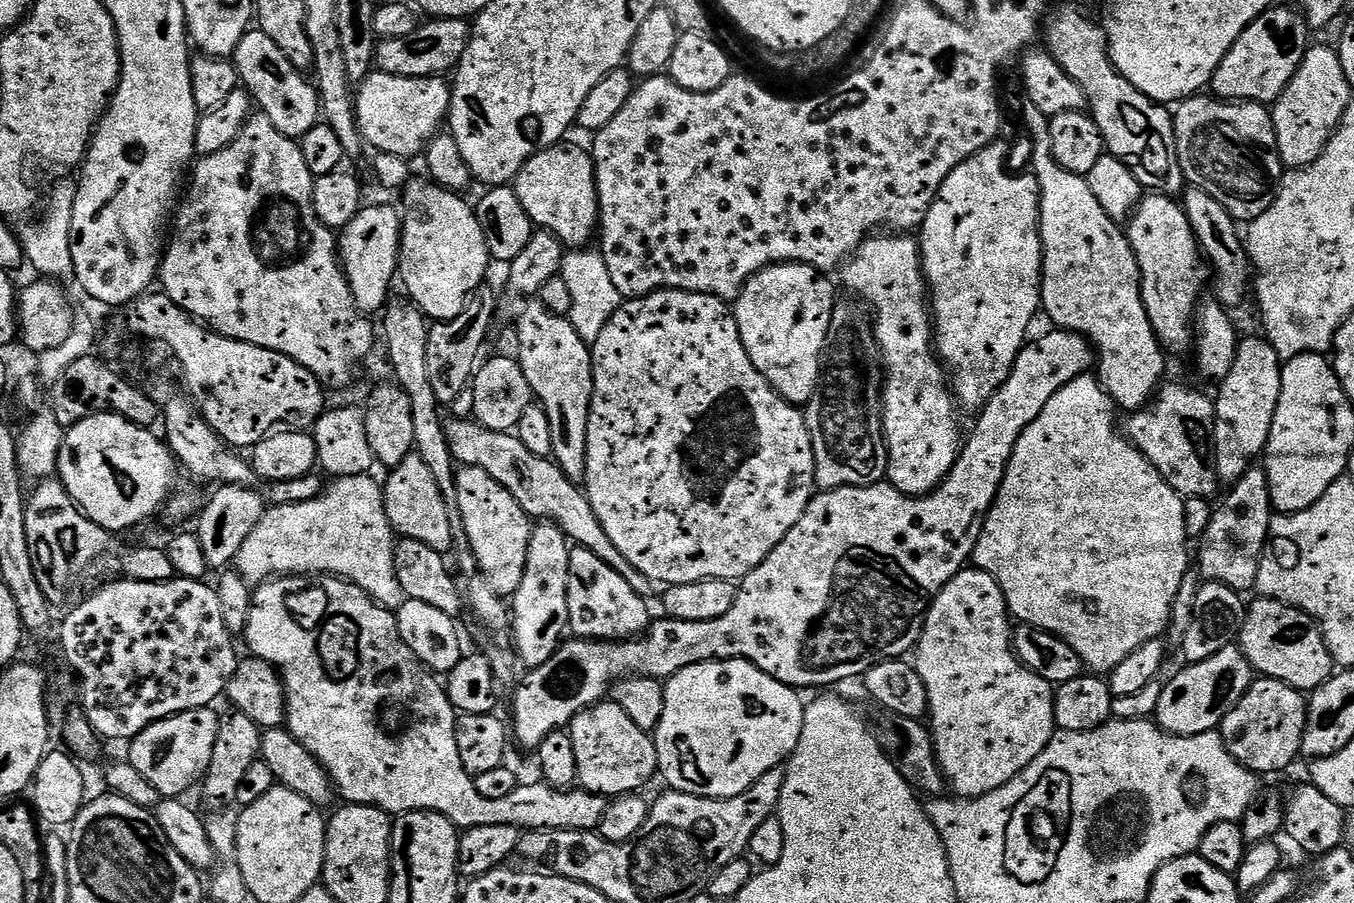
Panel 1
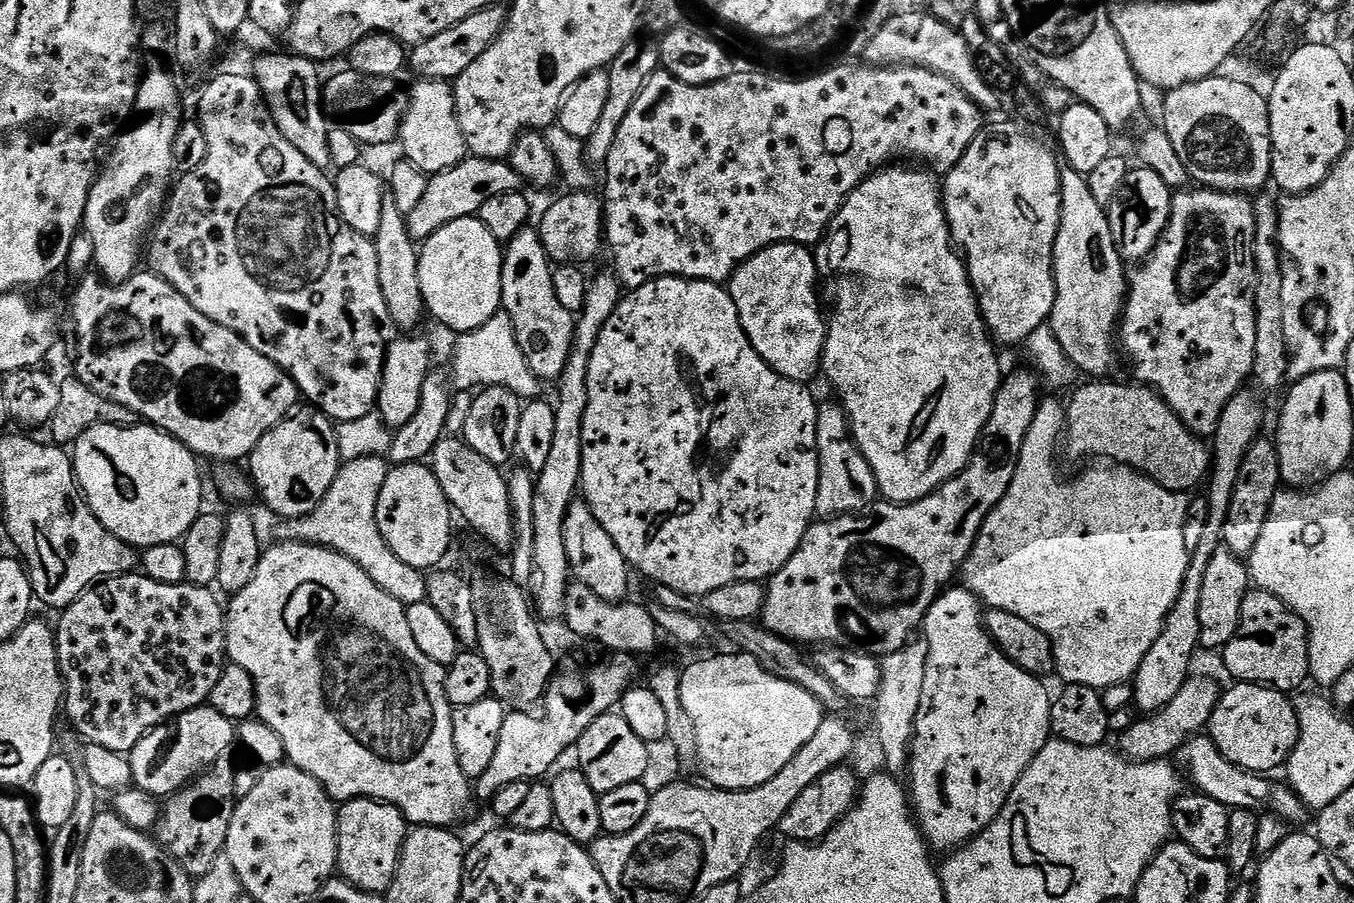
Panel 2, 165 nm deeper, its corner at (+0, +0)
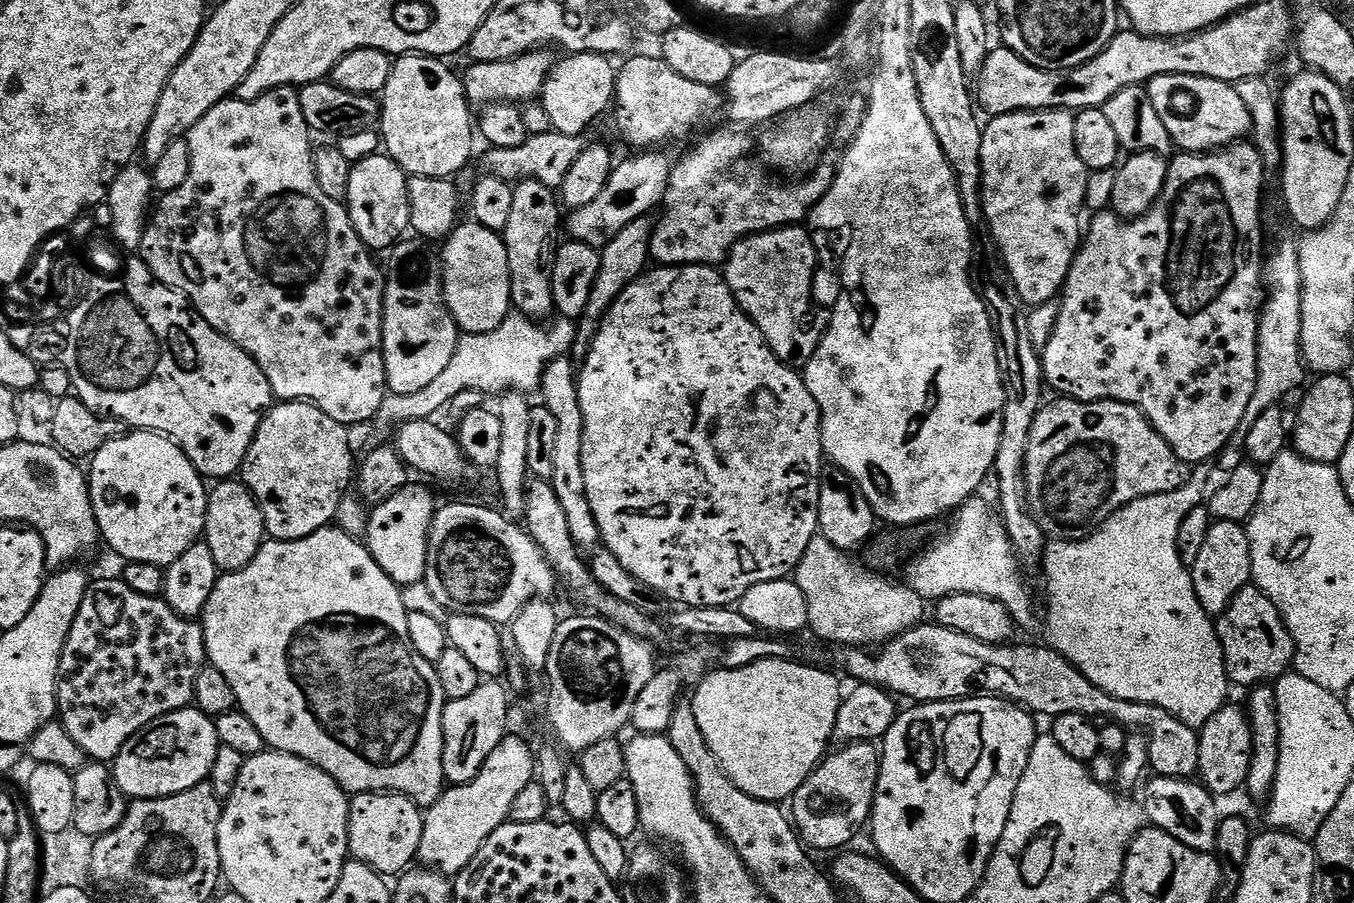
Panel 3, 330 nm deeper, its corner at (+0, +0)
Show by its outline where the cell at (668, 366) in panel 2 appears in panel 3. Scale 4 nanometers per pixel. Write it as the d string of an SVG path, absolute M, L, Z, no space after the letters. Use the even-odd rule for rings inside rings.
M682 264L682 265L679 265L679 266L656 266L656 267L653 267L653 268L652 268L652 269L651 269L651 270L648 270L648 271L645 271L645 273L644 273L644 275L643 275L643 276L641 276L641 277L640 277L640 279L638 279L638 280L636 280L636 281L635 281L635 282L633 282L633 283L632 283L632 285L630 285L630 286L629 286L629 287L628 287L628 288L627 288L627 289L626 289L626 290L622 290L622 294L621 294L621 295L620 295L620 296L619 296L619 297L618 297L618 299L616 299L616 301L614 301L614 302L613 302L613 304L612 304L612 305L611 305L611 306L610 306L610 310L609 310L609 311L608 311L608 313L606 313L606 315L605 315L605 316L604 316L604 318L603 318L603 321L602 321L602 323L601 323L601 325L600 325L600 329L598 329L598 330L597 330L597 332L596 332L596 336L595 336L595 338L593 338L593 339L592 339L592 347L591 347L591 348L589 348L589 349L588 349L588 354L587 354L587 356L585 356L585 357L583 357L583 360L582 360L582 364L584 364L584 369L583 369L583 366L582 366L582 367L581 367L581 368L580 368L580 369L579 369L579 372L578 372L578 387L579 387L579 390L580 390L580 405L581 405L581 406L582 406L582 418L583 418L583 419L584 419L584 437L583 437L583 438L582 438L582 474L586 474L586 498L587 498L587 499L588 499L588 501L589 501L589 502L590 502L590 510L594 510L594 518L595 518L595 519L596 519L596 521L597 521L597 522L598 522L598 530L599 530L599 531L600 531L600 538L601 538L601 541L602 541L602 544L603 544L603 547L605 547L605 548L608 548L608 549L610 549L610 551L611 551L611 552L612 552L612 553L613 553L613 554L614 554L614 558L618 558L618 562L619 562L619 563L620 563L620 565L622 565L622 566L623 566L623 567L624 567L624 568L625 568L625 569L626 569L626 570L627 570L627 571L628 571L628 573L630 573L630 574L631 574L631 576L633 576L633 577L634 577L634 578L638 578L638 579L639 579L639 580L641 580L641 581L642 581L642 582L646 582L646 586L654 586L654 590L658 590L658 591L659 591L659 592L660 592L660 593L661 593L661 594L663 594L663 595L664 595L664 596L665 596L665 598L666 598L666 599L668 599L668 601L670 601L670 602L671 602L671 603L672 603L672 604L673 604L673 605L676 605L676 606L687 606L687 607L690 607L690 608L727 608L727 607L729 607L729 606L736 606L736 605L739 605L739 603L740 603L740 599L741 599L741 598L742 598L742 594L746 594L746 590L747 590L747 589L748 589L748 588L749 588L749 587L750 587L750 586L754 586L754 585L755 585L755 584L757 584L757 583L758 583L758 582L770 582L770 581L771 581L771 580L782 580L782 579L785 579L785 578L788 578L788 577L791 577L791 576L792 576L792 575L793 575L793 573L795 573L795 570L796 570L796 567L797 567L797 566L798 566L798 562L802 562L802 554L806 554L806 546L810 546L810 542L811 542L811 541L812 541L812 539L814 539L814 538L815 538L815 537L816 537L816 536L817 536L817 534L818 534L818 529L819 529L819 526L820 526L820 519L819 519L819 518L818 518L818 498L819 498L819 497L820 497L820 473L821 473L821 471L822 471L822 463L821 463L821 464L820 464L820 460L821 460L821 461L823 461L823 460L824 460L824 459L825 459L825 454L824 454L824 447L823 447L823 446L822 446L822 434L821 434L821 433L820 433L820 407L819 407L819 406L818 406L818 402L814 402L814 398L813 398L813 397L812 397L812 395L811 395L811 394L810 394L810 390L809 390L809 389L808 389L808 387L807 387L807 386L806 386L806 385L805 385L805 384L804 384L804 377L803 377L803 375L801 375L801 373L800 373L800 372L799 372L799 371L797 371L797 369L796 369L796 368L795 368L795 367L792 367L792 366L789 366L789 365L787 365L787 364L784 364L784 363L782 363L782 362L781 362L781 361L780 361L780 360L779 360L779 358L778 358L778 357L776 357L776 356L775 356L775 354L774 354L774 353L772 353L772 351L771 351L771 350L770 350L770 346L769 346L769 345L768 345L768 343L766 343L766 341L765 341L765 340L764 340L764 336L763 336L763 334L761 334L761 332L760 332L760 331L759 331L759 330L758 330L758 326L757 326L757 325L756 325L756 324L755 324L755 322L753 322L753 321L752 321L752 319L751 319L751 318L750 318L750 317L749 317L749 316L748 316L748 315L746 315L746 313L745 313L745 312L743 312L743 311L742 311L742 309L740 309L740 303L739 303L739 302L738 302L738 301L737 301L737 300L736 300L736 299L735 299L735 298L734 298L734 294L733 294L733 293L732 293L732 291L731 291L731 290L730 290L730 289L729 289L729 288L728 288L728 282L727 282L727 280L725 280L725 279L724 279L724 277L723 277L723 275L721 275L721 273L720 273L720 272L719 272L719 271L717 271L717 269L716 269L716 268L715 268L715 267L712 267L712 266L709 266L709 265L707 265L707 264Z

